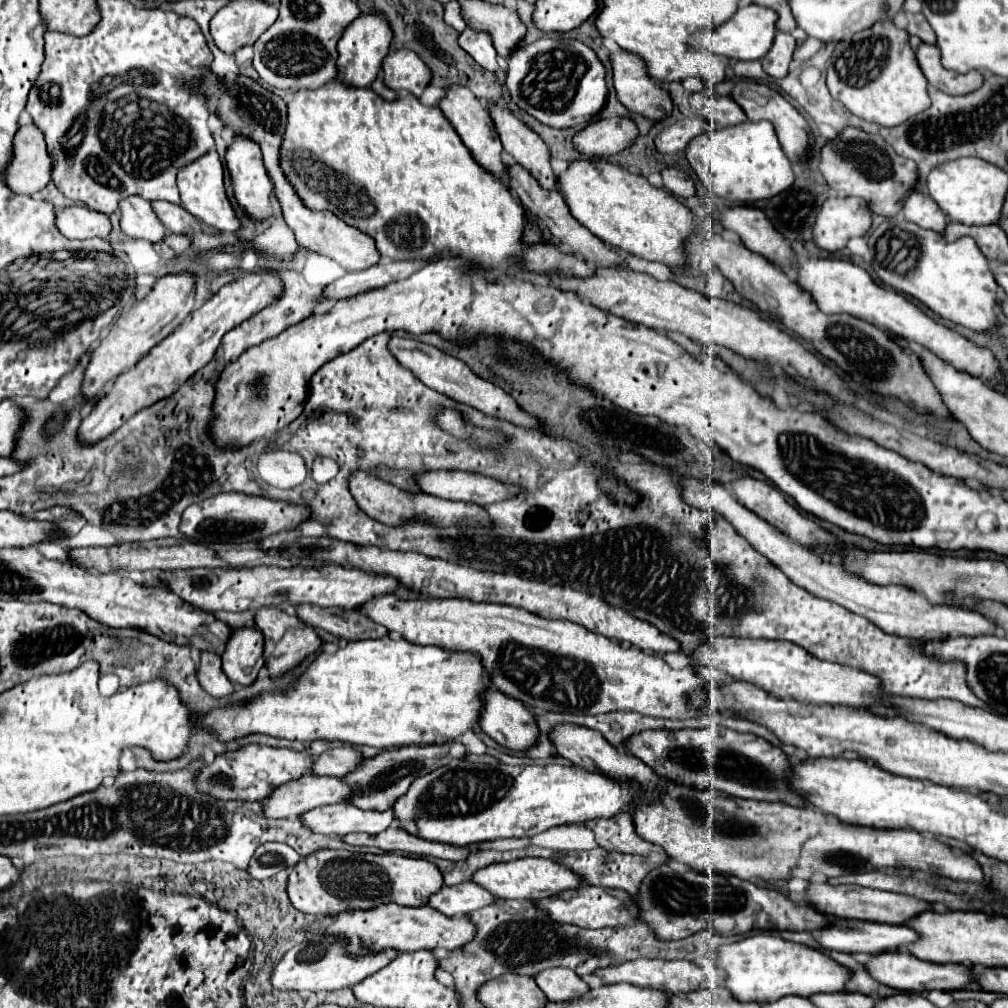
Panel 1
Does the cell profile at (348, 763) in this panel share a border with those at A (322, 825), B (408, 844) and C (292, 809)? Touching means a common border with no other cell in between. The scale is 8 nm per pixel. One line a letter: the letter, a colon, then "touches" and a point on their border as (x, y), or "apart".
A: apart
B: apart
C: touches (327, 775)

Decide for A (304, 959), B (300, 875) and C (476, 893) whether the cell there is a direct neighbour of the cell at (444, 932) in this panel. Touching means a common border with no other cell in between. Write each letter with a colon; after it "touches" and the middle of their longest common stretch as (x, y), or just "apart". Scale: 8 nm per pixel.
A: touches (370, 950)
B: touches (378, 906)
C: touches (445, 914)

